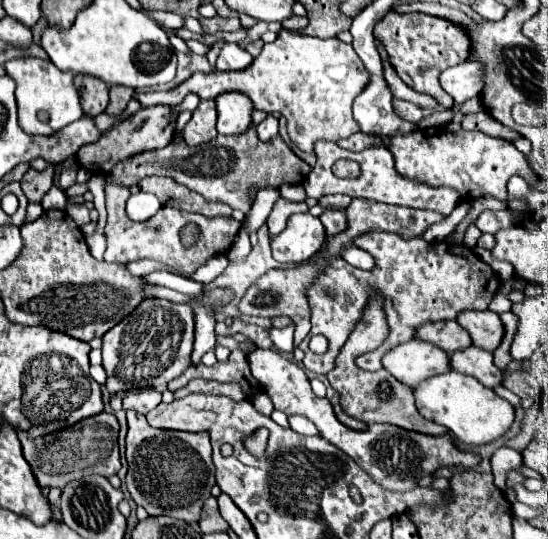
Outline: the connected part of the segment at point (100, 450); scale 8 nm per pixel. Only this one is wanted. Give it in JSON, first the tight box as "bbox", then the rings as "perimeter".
{"bbox":[19,412,121,488],"perimeter":[[[107,412],[85,418],[57,434],[41,438],[29,438],[25,432],[19,432],[19,440],[25,450],[23,456],[31,464],[39,486],[51,486],[51,488],[55,486],[63,488],[71,480],[81,480],[91,474],[99,474],[105,478],[117,474],[121,468],[117,436],[119,436],[119,422],[113,414]]]}

